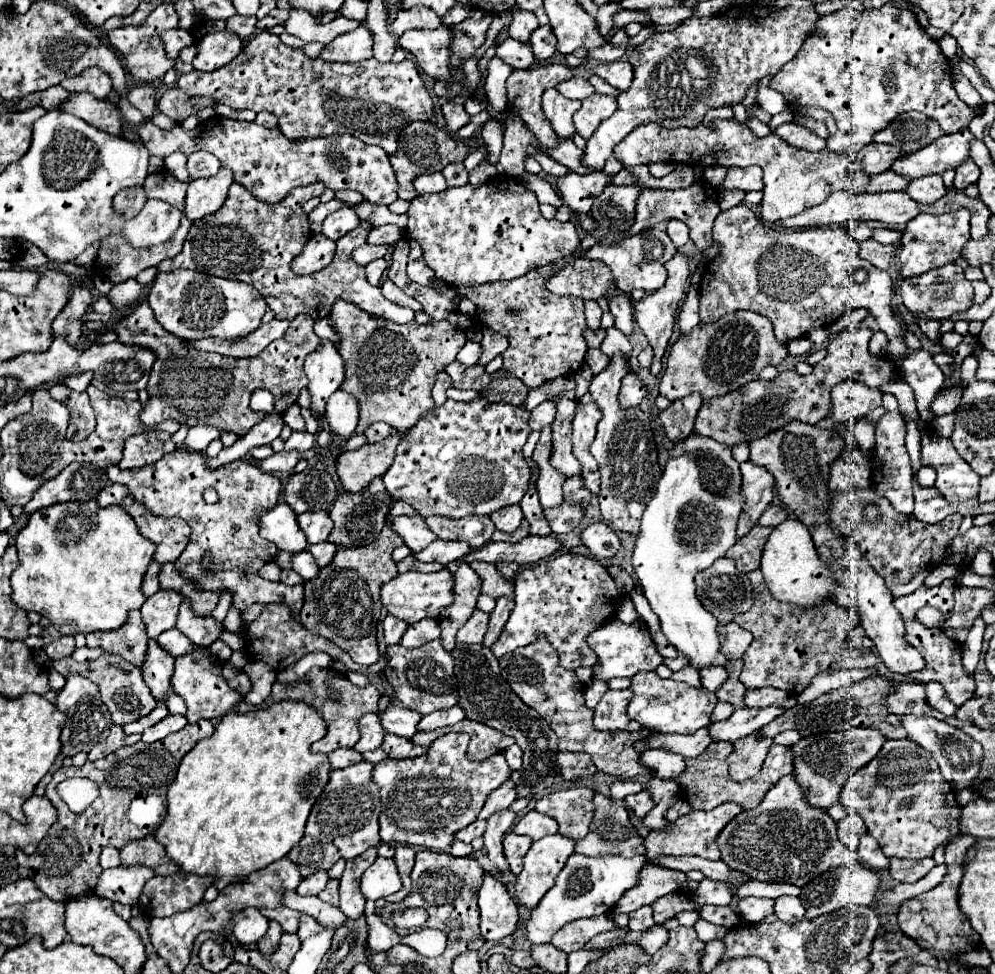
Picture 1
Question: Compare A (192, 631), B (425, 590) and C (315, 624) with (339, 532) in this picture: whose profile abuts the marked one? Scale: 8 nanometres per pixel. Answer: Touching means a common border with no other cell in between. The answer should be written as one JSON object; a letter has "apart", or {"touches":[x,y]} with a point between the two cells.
{"A":"apart","B":"apart","C":{"touches":[367,544]}}

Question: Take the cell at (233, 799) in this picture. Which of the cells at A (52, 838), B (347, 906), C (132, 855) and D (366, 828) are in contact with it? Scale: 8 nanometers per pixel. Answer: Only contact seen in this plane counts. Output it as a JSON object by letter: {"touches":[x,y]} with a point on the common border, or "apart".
{"A":{"touches":[176,775]},"B":"apart","C":{"touches":[166,852]},"D":{"touches":[316,801]}}

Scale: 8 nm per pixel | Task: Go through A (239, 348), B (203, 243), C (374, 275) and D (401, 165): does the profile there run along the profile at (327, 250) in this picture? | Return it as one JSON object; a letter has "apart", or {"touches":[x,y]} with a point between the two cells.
{"A":"apart","B":{"touches":[297,257]},"C":"apart","D":"apart"}

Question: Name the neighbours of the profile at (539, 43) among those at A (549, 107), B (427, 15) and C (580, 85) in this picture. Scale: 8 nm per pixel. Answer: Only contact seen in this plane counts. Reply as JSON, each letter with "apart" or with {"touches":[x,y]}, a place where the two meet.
{"A":"apart","B":"apart","C":"apart"}

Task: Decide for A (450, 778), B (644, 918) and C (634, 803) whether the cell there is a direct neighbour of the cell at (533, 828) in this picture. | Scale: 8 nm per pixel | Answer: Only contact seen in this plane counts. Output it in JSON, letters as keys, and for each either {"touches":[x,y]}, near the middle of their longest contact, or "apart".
{"A":"apart","B":"apart","C":"apart"}

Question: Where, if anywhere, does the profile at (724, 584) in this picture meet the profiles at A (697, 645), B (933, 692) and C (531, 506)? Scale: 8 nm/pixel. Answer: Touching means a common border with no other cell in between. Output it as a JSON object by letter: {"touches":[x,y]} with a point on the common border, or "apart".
{"A":{"touches":[696,589]},"B":"apart","C":"apart"}

